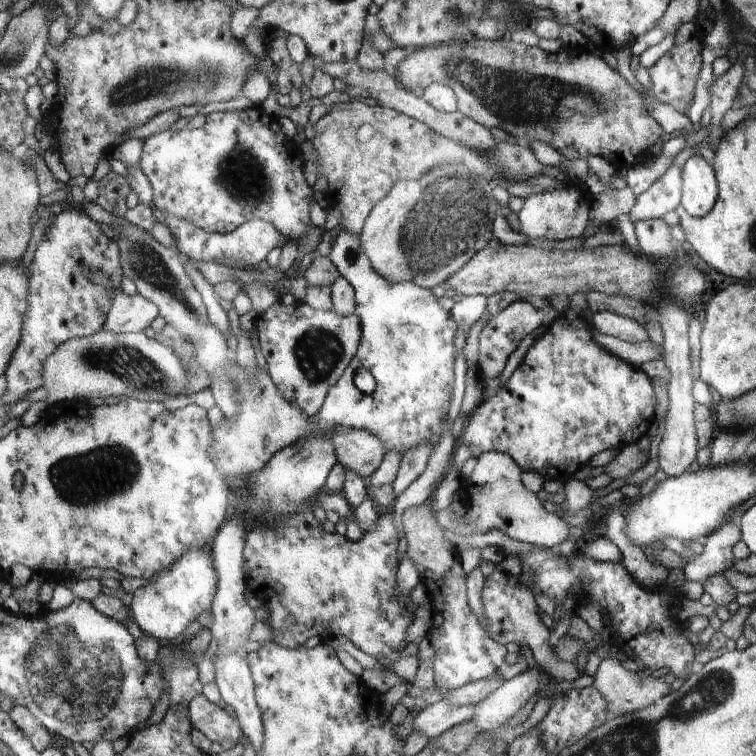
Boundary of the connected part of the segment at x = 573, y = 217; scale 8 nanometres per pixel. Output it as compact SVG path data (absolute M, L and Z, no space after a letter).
M572 178L565 182L564 188L531 195L523 200L522 210L517 214L520 223L518 232L524 234L527 239L575 240L584 234L588 226L593 199L588 186Z

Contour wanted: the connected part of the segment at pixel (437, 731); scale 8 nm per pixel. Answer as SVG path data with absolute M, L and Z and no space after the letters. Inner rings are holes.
M444 700L428 703L422 711L417 712L413 724L413 732L430 739L436 739L446 730L472 719L474 705L450 707Z

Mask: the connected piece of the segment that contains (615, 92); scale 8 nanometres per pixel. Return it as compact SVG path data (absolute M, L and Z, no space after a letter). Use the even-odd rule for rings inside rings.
M697 33L692 36L686 42L682 42L682 44L678 44L677 46L674 44L672 49L666 54L664 54L657 62L650 68L650 88L645 89L644 86L640 84L640 88L637 89L632 83L630 83L620 72L612 69L606 62L604 62L602 57L596 56L589 51L588 48L586 50L582 50L582 47L578 47L578 50L574 48L574 50L570 50L570 48L566 48L564 52L556 52L555 54L547 54L542 51L539 47L530 47L526 44L514 41L511 38L502 38L499 40L488 41L488 40L472 40L470 42L451 42L451 43L440 43L434 46L423 47L422 49L416 50L412 54L406 58L406 60L400 62L399 71L400 78L399 80L401 84L404 86L412 86L414 84L420 84L423 89L426 89L428 85L433 82L440 82L447 85L450 89L454 90L455 96L458 98L458 111L461 114L464 114L467 118L474 120L477 124L484 126L485 128L499 128L500 130L504 130L509 135L514 137L514 140L517 142L521 142L526 146L530 146L532 142L544 142L545 144L551 145L555 150L558 150L566 159L570 161L575 161L576 159L584 159L589 157L599 157L604 161L608 161L610 165L612 165L616 171L620 171L623 168L625 170L630 170L637 165L642 163L641 155L648 150L648 148L652 148L663 136L663 129L660 127L660 124L654 119L654 116L650 114L647 99L653 99L654 101L659 101L663 104L668 104L671 108L674 108L677 112L684 113L685 111L689 111L691 108L691 104L693 102L693 97L695 94L695 87L697 84L697 80L699 78L699 73L701 68L704 66L703 59L701 58L701 52L704 49L704 42L701 37L701 33Z

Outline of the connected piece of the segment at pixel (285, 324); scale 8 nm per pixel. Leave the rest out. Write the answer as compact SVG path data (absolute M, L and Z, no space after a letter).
M278 300L266 313L258 316L255 325L260 339L258 344L268 363L267 372L271 380L278 386L285 399L292 401L295 406L298 405L308 418L314 417L320 412L329 388L337 383L359 349L360 338L363 338L360 318L355 313L343 316L336 315L332 310L314 311L307 303L295 302L291 306L285 306Z

